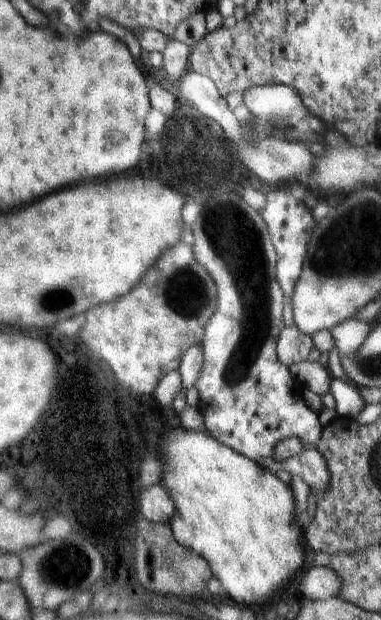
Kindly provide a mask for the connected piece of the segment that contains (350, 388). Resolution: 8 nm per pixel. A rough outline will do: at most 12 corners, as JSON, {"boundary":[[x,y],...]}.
{"boundary":[[332,379],[338,416],[356,418],[365,408],[360,388]]}

